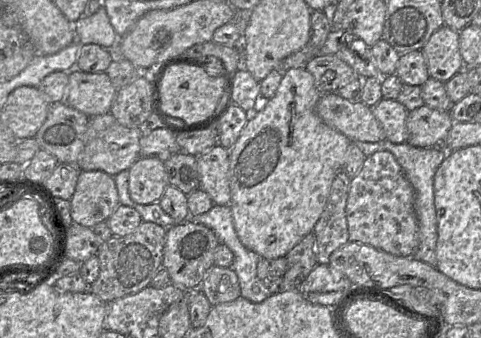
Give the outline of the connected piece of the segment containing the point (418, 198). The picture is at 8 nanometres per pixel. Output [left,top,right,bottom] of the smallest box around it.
[381,139,448,266]

